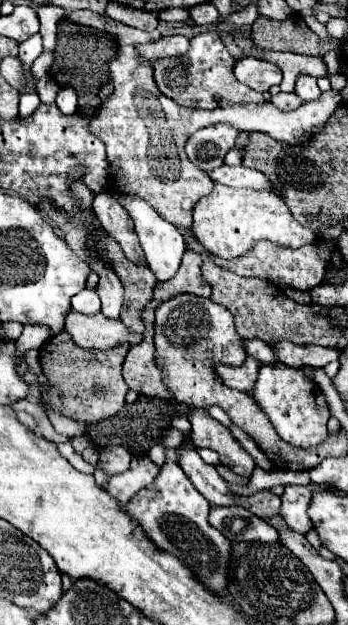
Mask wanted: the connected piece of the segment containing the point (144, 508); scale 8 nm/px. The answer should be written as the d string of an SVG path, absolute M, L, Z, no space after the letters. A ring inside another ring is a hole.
M168 427L162 433L162 445L170 447L166 451L166 463L162 465L158 477L154 479L152 489L140 489L130 503L126 505L126 511L144 527L148 537L164 551L176 555L178 559L184 559L184 563L196 573L196 577L214 593L228 595L226 593L226 567L230 559L230 541L208 523L210 503L194 489L194 485L186 479L184 471L180 469L176 461L176 451L182 445L184 435L178 433L178 429Z

